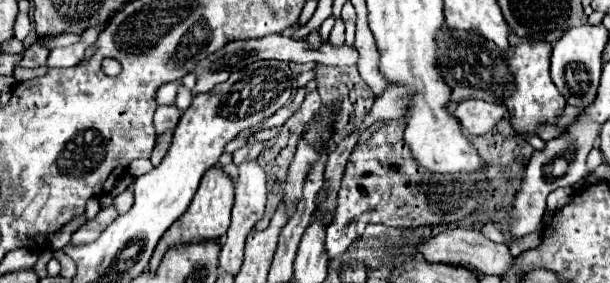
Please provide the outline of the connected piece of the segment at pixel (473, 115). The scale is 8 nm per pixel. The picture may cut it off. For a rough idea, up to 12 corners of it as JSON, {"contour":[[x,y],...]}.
{"contour":[[462,100],[454,114],[464,134],[490,132],[506,108],[484,100]]}

